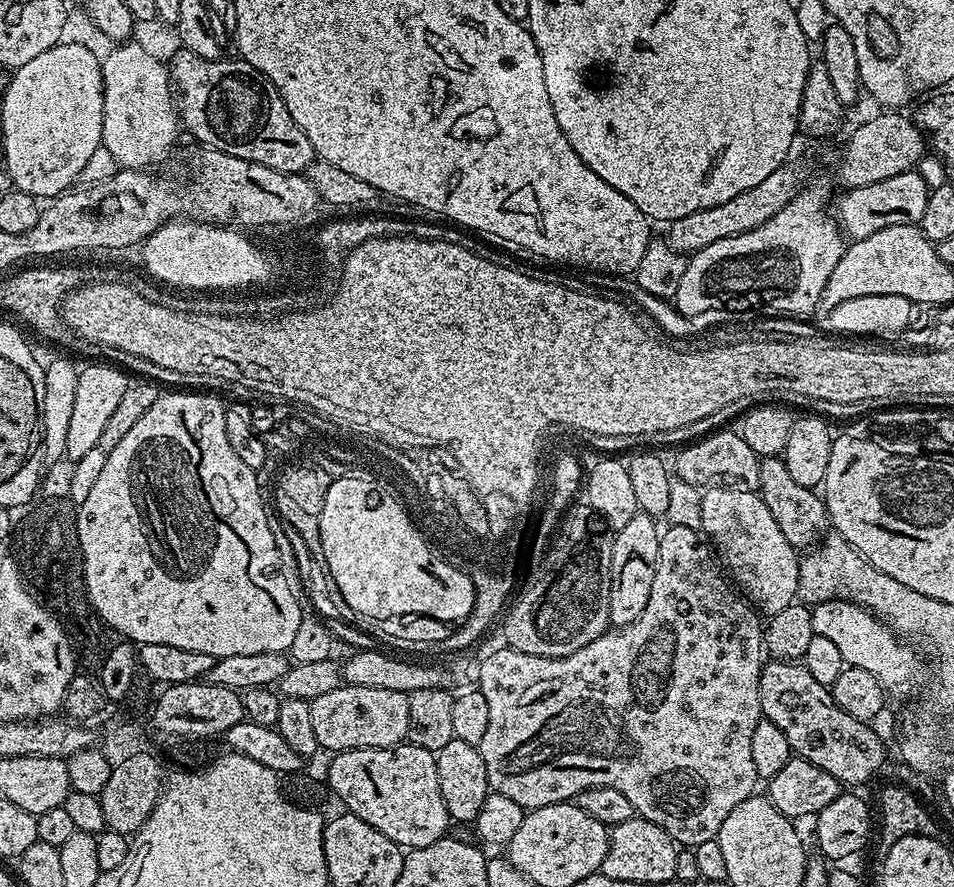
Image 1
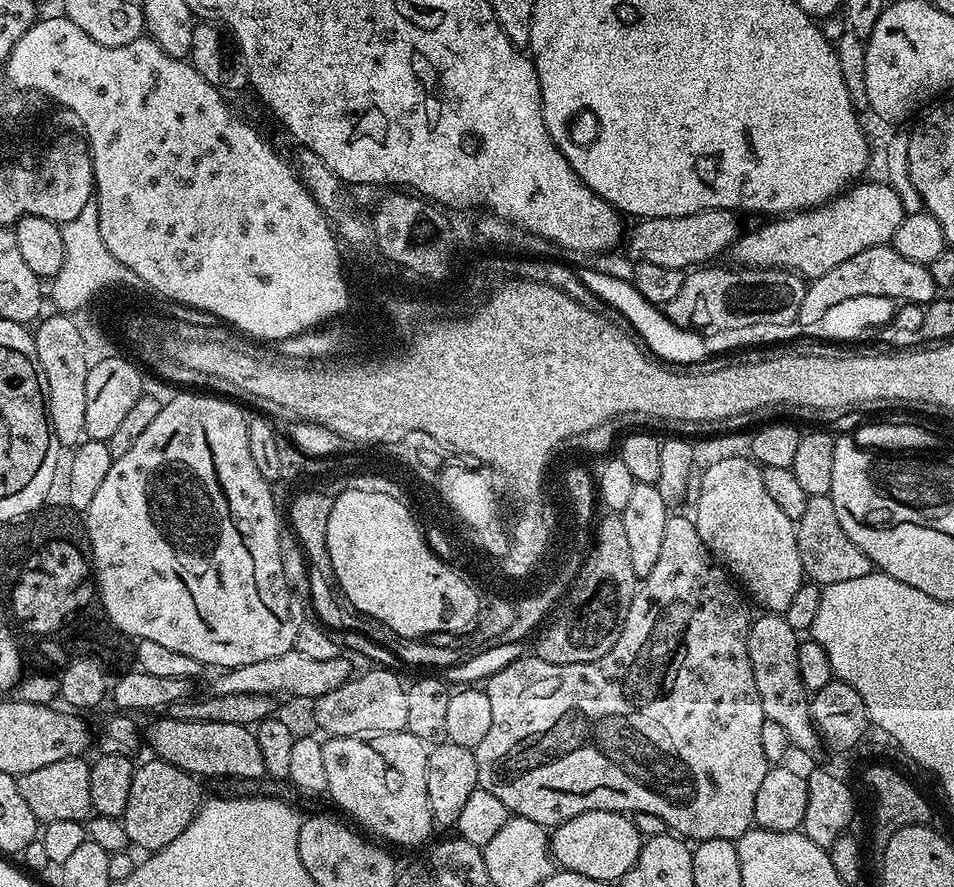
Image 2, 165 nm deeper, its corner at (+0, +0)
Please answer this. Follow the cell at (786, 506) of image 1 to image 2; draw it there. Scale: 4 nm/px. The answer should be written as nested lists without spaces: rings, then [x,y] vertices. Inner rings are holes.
[[[810,496],[806,502],[806,510],[802,510],[802,518],[795,521],[796,545],[802,558],[805,577],[818,585],[834,582],[850,582],[850,578],[862,578],[874,570],[872,559],[850,538],[846,538],[846,530],[842,530],[842,522],[838,522],[838,514],[834,514],[832,497]]]

